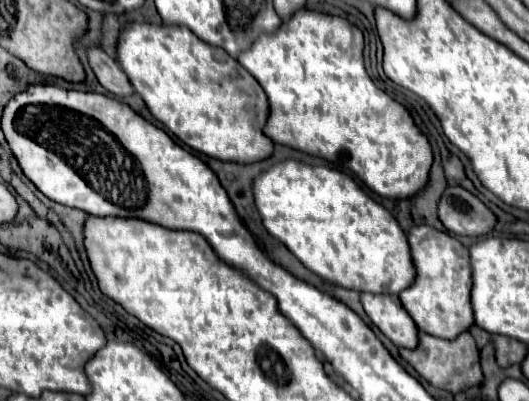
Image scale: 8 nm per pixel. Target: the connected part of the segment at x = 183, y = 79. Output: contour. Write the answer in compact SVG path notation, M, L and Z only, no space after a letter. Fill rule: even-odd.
M131 23L119 37L119 63L135 91L175 137L191 149L233 163L271 157L275 143L263 133L269 101L263 87L227 51L203 43L187 27ZM253 103L253 121L251 121Z

